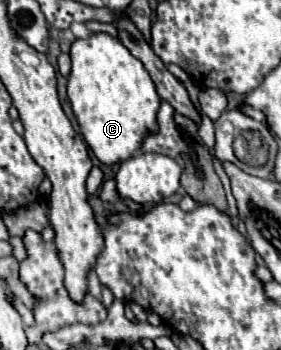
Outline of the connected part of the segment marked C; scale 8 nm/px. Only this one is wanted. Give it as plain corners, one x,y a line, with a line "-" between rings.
104,32
92,34
90,38
74,40
70,48
70,58
72,58
72,70
68,76
68,98
88,148
104,164
114,164
130,158
142,144
144,134
148,130
156,130
156,110
162,98
158,96
150,74
146,72
144,64
136,56
132,56
128,48
124,48
114,36
108,36

